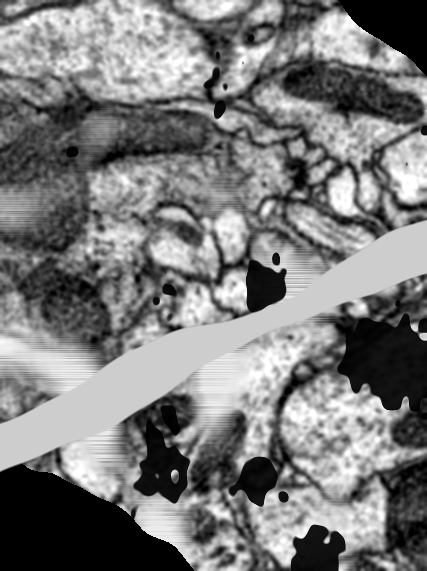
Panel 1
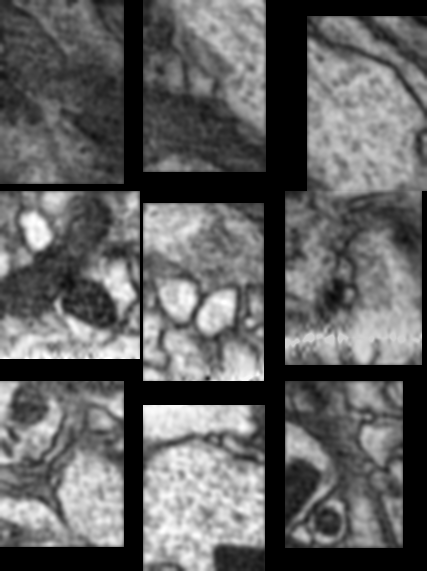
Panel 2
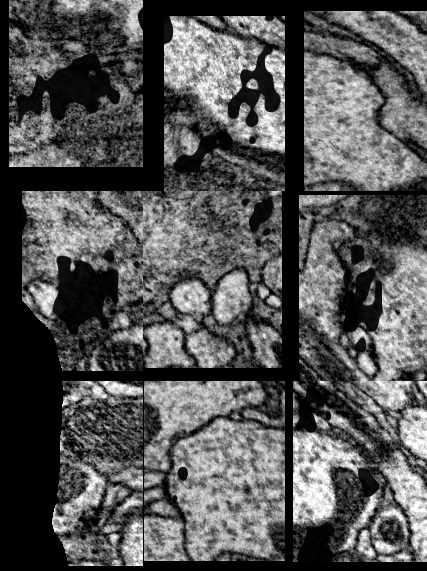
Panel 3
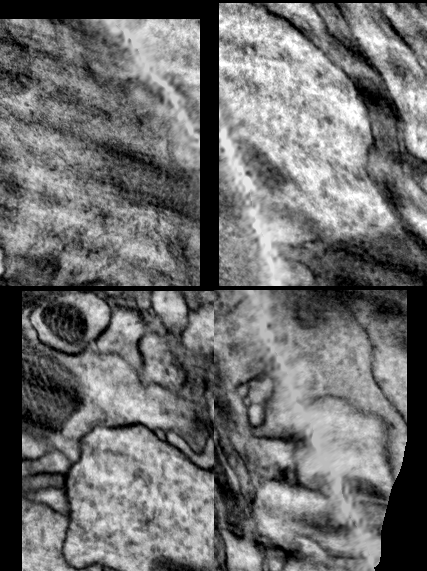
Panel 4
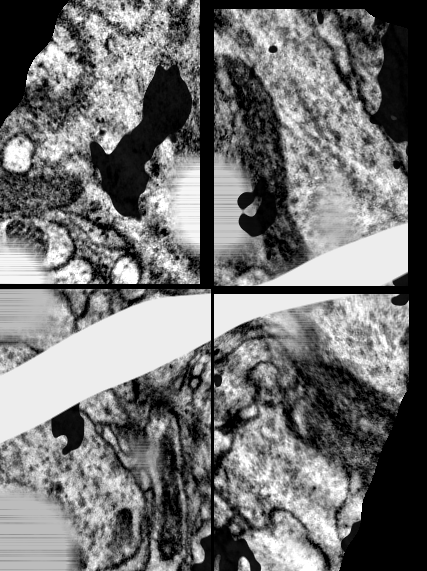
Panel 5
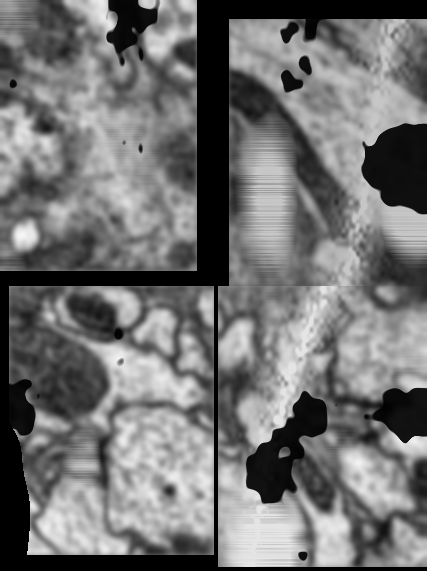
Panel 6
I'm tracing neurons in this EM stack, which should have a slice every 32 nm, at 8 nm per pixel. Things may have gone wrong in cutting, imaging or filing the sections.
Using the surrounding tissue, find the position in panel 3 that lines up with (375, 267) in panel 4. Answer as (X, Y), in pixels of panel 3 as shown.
(406, 201)

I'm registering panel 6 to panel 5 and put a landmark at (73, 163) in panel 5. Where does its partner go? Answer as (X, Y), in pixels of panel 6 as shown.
(79, 221)

